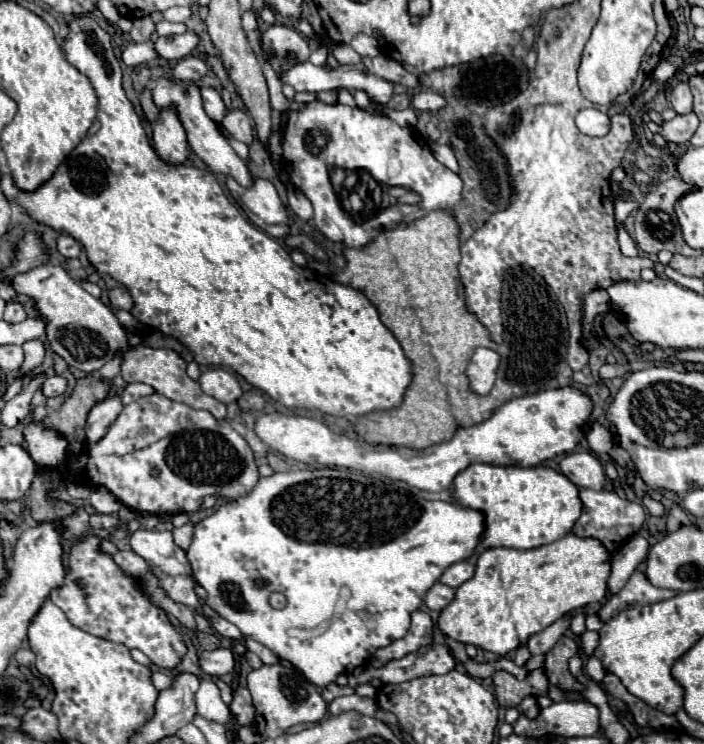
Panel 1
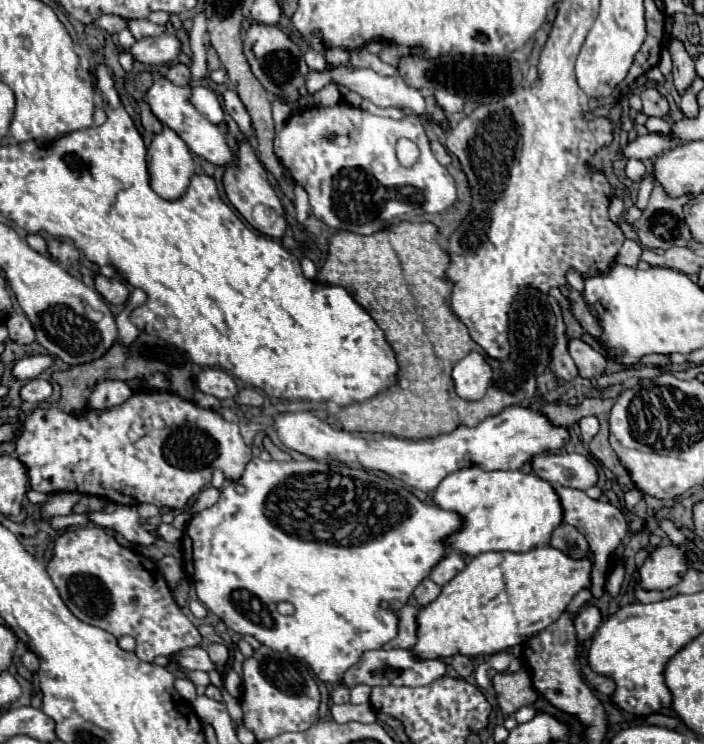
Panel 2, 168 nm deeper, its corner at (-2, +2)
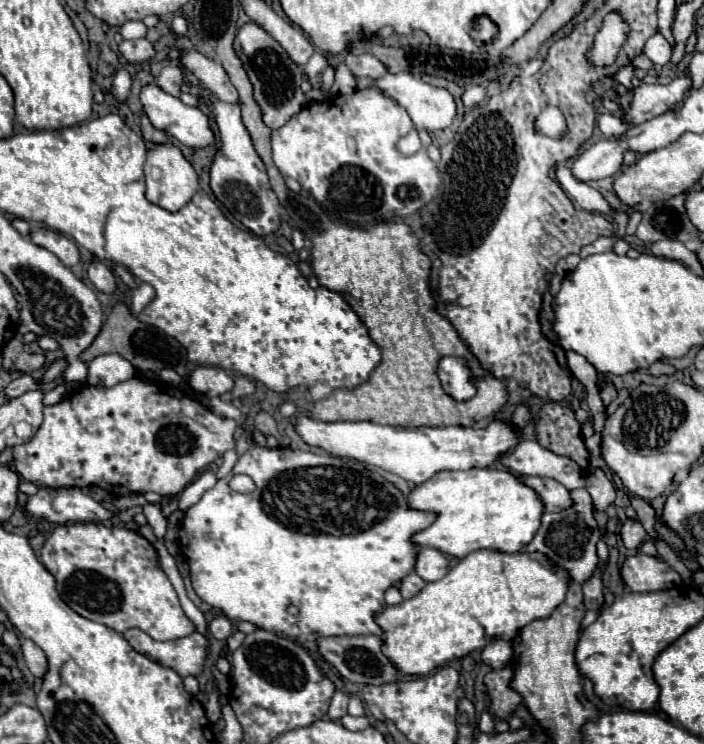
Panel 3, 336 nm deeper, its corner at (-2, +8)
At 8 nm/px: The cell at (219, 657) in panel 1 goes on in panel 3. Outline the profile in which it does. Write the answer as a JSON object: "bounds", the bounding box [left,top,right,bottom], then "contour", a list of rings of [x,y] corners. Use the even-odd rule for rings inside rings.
{"bounds":[123,629,207,677],"contour":[[[129,629],[123,633],[129,645],[145,655],[151,661],[157,661],[163,667],[173,669],[181,677],[197,677],[197,671],[203,671],[207,659],[207,637],[201,633],[191,633],[175,641],[153,641],[141,629]]]}

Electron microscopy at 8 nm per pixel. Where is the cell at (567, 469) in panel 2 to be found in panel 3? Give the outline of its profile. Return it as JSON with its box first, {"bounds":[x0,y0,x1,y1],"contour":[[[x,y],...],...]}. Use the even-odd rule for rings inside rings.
{"bounds":[499,439,585,491],"contour":[[[521,439],[507,455],[501,455],[499,461],[515,475],[549,477],[563,483],[569,491],[585,487],[585,471],[579,469],[577,463],[543,449],[537,441]]]}

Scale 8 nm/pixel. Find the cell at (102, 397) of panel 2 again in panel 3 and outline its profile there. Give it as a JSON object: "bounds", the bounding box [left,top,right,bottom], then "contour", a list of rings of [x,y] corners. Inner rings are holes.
{"bounds":[87,353,135,387],"contour":[[[117,353],[99,355],[93,361],[89,361],[87,367],[89,367],[89,377],[87,377],[89,385],[113,387],[113,385],[117,385],[121,381],[127,381],[135,375],[133,365],[129,365],[129,361],[125,361]]]}

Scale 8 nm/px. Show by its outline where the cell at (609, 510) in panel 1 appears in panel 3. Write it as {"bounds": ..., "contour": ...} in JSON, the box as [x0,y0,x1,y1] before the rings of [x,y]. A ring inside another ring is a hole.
{"bounds":[519,475,571,511],"contour":[[[519,475],[519,481],[523,485],[529,485],[539,495],[545,511],[561,511],[571,507],[569,491],[561,483],[547,477],[529,477],[529,475]]]}

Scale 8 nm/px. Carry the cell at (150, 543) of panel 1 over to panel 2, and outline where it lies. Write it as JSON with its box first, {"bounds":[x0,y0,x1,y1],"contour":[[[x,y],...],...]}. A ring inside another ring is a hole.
{"bounds":[89,505,157,547],"contour":[[[117,505],[115,511],[99,511],[99,513],[91,513],[89,517],[95,525],[121,533],[133,545],[147,547],[157,541],[149,531],[145,531],[141,527],[139,513],[137,513],[135,505]]]}

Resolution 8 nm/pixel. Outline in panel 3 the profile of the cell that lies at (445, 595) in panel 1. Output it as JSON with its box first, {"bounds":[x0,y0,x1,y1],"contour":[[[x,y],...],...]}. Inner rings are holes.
{"bounds":[399,573,425,599],"contour":[[[409,573],[407,577],[401,579],[399,591],[401,591],[403,599],[411,599],[411,597],[415,597],[423,587],[425,587],[425,581],[421,581],[421,577],[417,577],[415,573]]]}

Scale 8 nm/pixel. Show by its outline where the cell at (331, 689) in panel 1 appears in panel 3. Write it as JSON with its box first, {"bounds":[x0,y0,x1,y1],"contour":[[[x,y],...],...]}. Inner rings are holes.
{"bounds":[327,691,349,721],"contour":[[[337,691],[337,693],[333,695],[333,699],[331,699],[327,717],[329,717],[331,721],[337,721],[337,719],[341,719],[343,715],[347,715],[347,701],[349,701],[349,697],[347,697],[343,691]]]}

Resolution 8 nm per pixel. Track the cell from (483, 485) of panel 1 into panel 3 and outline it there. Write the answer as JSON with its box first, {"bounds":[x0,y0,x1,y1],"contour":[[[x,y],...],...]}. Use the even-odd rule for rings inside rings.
{"bounds":[407,469,543,559],"contour":[[[505,469],[441,471],[429,481],[415,485],[407,501],[411,509],[435,513],[433,525],[415,533],[411,541],[457,559],[477,549],[497,549],[501,553],[521,551],[535,537],[543,515],[543,503],[537,493]]]}

